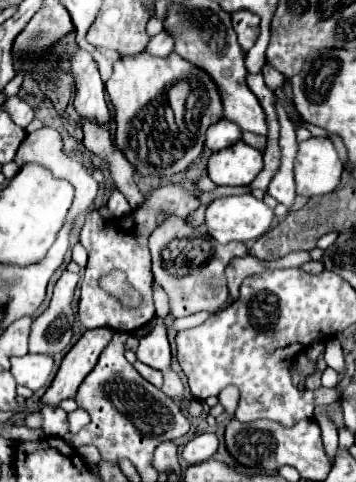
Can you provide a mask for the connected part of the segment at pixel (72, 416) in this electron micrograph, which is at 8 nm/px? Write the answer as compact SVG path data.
M77 408L75 412L69 412L69 432L79 432L83 426L87 426L91 418L83 408Z

